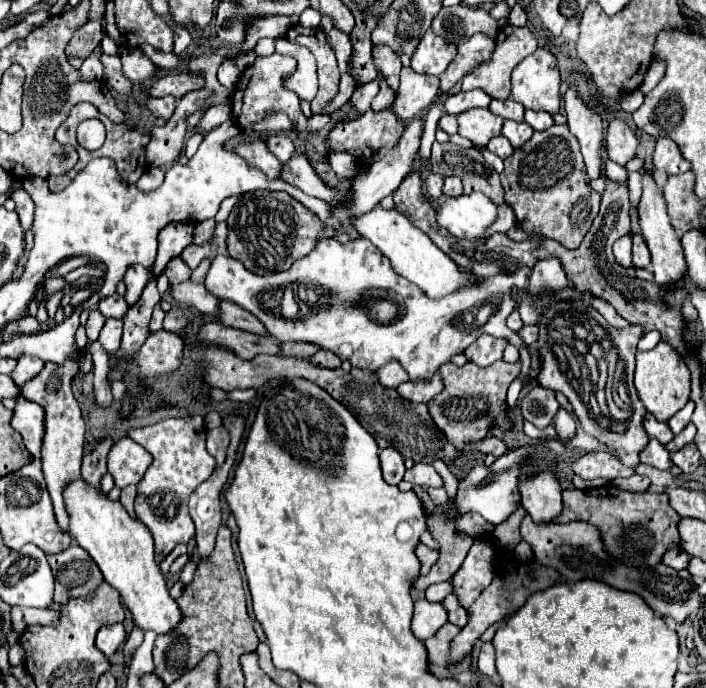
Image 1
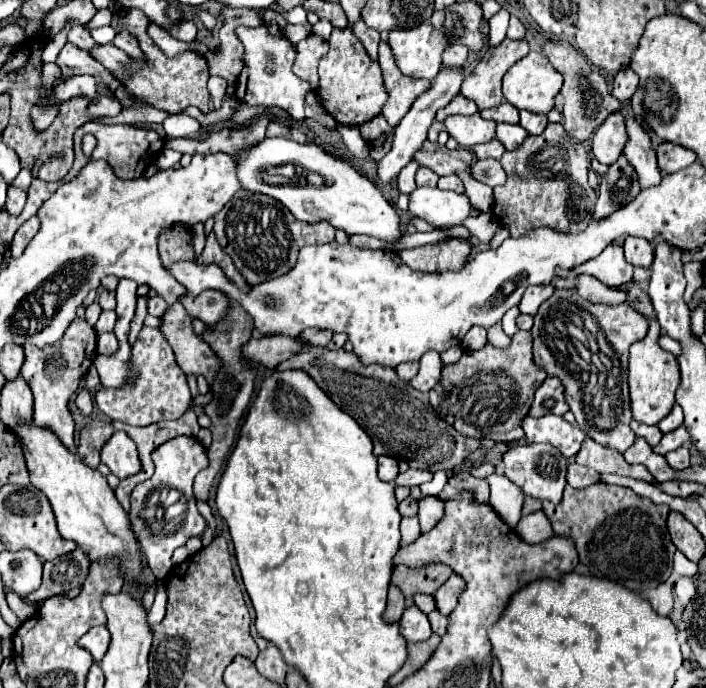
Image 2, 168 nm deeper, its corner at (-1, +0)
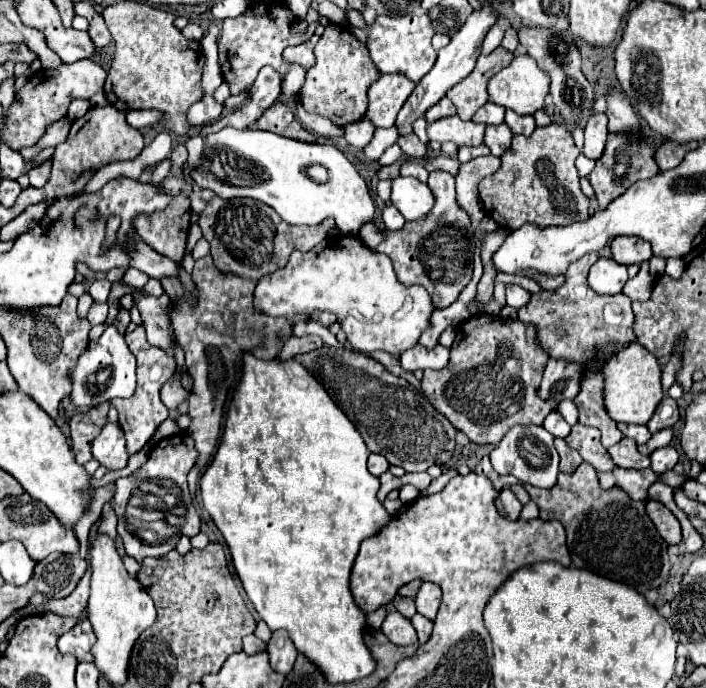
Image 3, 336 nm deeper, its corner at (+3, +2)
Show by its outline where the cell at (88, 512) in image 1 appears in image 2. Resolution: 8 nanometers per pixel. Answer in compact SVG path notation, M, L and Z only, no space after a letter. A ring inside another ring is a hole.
M19 421L13 427L13 433L19 439L31 485L47 495L61 537L73 539L83 551L89 553L91 561L95 561L95 557L117 555L123 561L125 579L139 581L141 575L139 545L135 543L135 535L131 533L127 513L115 499L115 493L107 485L105 477L97 469L87 467L79 459L79 455L69 451L59 441L59 437L47 427Z

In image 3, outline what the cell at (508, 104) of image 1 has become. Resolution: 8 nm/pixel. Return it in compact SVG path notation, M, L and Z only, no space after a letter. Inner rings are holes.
M487 103L473 115L473 121L483 123L483 125L499 125L505 121L503 115L505 115L503 107L499 107L497 103Z

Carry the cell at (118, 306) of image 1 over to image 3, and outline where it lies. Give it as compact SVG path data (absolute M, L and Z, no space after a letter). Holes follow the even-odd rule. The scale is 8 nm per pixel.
M103 277L95 279L95 281L89 285L89 295L91 295L97 303L107 301L109 293L111 293L111 283L109 283L107 279L103 279Z

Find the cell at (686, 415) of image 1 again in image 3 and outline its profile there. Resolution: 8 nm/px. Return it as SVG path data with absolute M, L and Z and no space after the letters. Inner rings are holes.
M665 397L665 399L659 403L655 415L649 419L647 427L649 427L651 433L655 433L655 431L661 431L661 429L665 429L665 427L673 427L677 421L679 421L677 401L671 399L671 397Z

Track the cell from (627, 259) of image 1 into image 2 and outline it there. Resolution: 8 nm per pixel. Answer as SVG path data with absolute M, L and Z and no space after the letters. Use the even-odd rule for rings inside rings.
M609 245L599 257L573 268L566 278L557 278L551 284L556 289L574 289L575 278L580 274L593 275L603 285L617 289L633 279L633 265L625 261L621 245Z

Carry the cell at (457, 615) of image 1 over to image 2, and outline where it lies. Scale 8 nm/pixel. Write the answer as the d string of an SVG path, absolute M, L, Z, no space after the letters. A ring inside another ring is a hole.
M431 611L431 615L427 615L427 617L429 617L429 623L431 623L431 631L437 633L437 635L443 635L445 629L447 629L447 617L439 615L435 611Z

